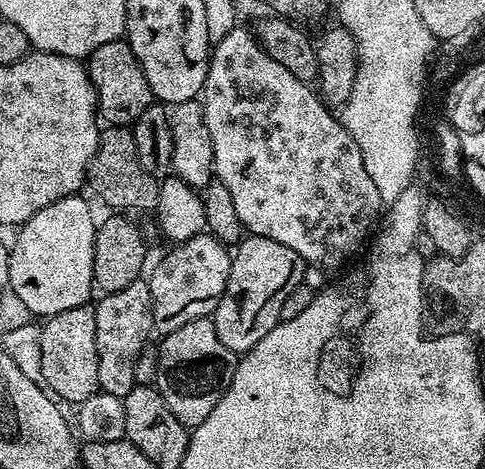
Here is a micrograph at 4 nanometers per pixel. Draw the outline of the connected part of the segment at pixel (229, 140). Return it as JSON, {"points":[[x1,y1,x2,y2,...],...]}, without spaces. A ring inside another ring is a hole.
{"points":[[243,25,234,26,226,37,216,41,211,48,202,102,206,129,210,129,210,141,214,141,214,165,216,166,214,175,215,178,222,181,222,185,226,185,230,197,234,200,238,221,242,221,245,232,270,237,270,241,278,241,278,245,290,245,290,249,294,249,294,253,298,253,298,257,302,257,305,264,312,264,323,269,340,266,343,268,349,262,347,259,356,250,359,252,365,246,369,236,373,234,378,223,378,216,382,211,382,204,378,187,374,185,374,181,370,181,370,173,366,173,366,161,362,161,362,149,358,149,354,137,350,137,343,122,337,116,336,119,332,116,335,114,327,103,322,101,320,95,309,84,298,81,298,77,294,77,294,73,290,73,290,69,278,65,278,61,274,61,274,57,270,57,270,53,266,53,266,49,255,34,249,28,247,31]]}

